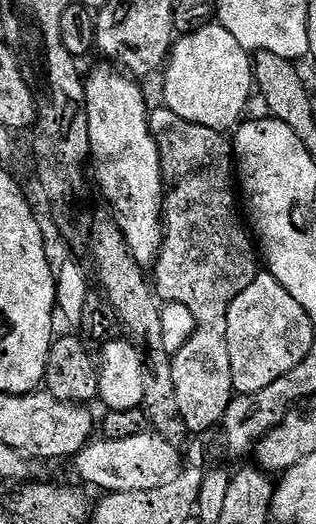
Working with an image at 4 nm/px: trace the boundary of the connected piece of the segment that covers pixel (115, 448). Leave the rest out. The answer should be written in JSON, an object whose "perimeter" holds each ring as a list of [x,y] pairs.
{"perimeter":[[[146,432],[131,436],[127,440],[105,438],[90,441],[89,445],[77,455],[75,465],[77,474],[89,486],[98,486],[101,492],[139,492],[161,485],[182,465],[177,455],[178,447],[161,434]]]}

